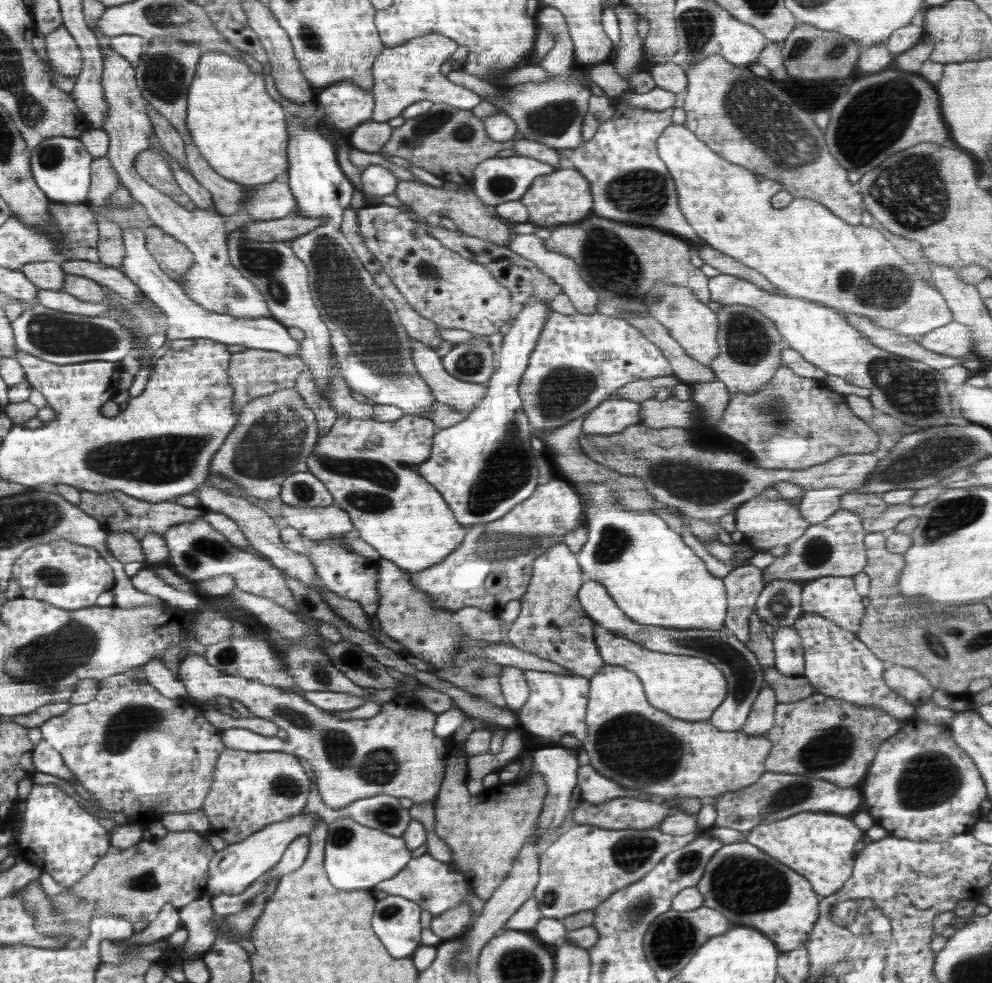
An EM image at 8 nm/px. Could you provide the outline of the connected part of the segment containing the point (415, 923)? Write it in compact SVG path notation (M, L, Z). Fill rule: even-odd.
M391 895L383 899L377 899L373 918L372 928L376 938L380 940L388 954L394 958L411 957L423 945L420 943L420 925L421 908L414 901L401 896Z

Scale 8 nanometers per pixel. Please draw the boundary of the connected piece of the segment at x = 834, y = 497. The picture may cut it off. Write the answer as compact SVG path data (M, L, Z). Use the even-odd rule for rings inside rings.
M834 486L806 490L798 504L800 516L810 525L824 522L829 516L841 509L840 497L848 492L851 491Z

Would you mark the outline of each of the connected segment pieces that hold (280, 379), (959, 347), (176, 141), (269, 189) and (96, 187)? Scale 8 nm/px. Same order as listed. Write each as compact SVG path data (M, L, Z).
M245 349L231 354L229 363L229 386L234 390L232 406L240 412L251 400L274 394L276 390L295 389L296 378L304 370L305 364L298 355L286 355L275 350Z
M952 320L941 328L922 335L917 341L926 350L948 354L952 358L963 358L973 352L971 336L969 326Z
M150 108L147 113L152 119L152 127L154 127L154 132L158 140L160 140L160 144L162 144L162 148L166 152L170 152L170 156L174 160L178 160L180 168L189 170L188 163L186 163L185 144L176 128L160 112Z
M286 177L259 185L246 185L244 212L252 221L270 221L299 214Z
M106 157L93 160L91 171L91 191L87 195L86 203L93 209L103 209L105 202L116 190L120 180Z

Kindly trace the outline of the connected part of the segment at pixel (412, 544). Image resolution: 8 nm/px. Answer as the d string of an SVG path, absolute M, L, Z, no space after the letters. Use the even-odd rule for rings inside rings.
M342 414L342 418L336 418L336 422L334 422L332 428L328 430L328 434L324 434L322 438L318 436L316 444L314 444L314 450L312 450L312 454L310 454L306 460L308 472L314 474L316 478L319 478L320 481L326 485L326 489L328 489L328 492L334 497L335 505L350 515L353 532L362 540L368 542L370 546L373 546L381 558L391 560L396 566L407 572L422 572L422 570L438 564L438 562L444 560L448 554L452 554L452 550L454 550L456 546L460 546L460 542L463 541L466 532L468 532L468 527L462 526L455 519L454 513L452 513L452 510L448 507L448 503L442 498L442 493L438 492L434 486L426 481L417 470L420 463L428 460L432 448L433 435L436 434L437 430L430 419L420 417L418 414L404 414L400 419L392 422L378 422L372 418L356 418L356 420L350 418L350 420L348 420L348 418L344 418L344 414Z

